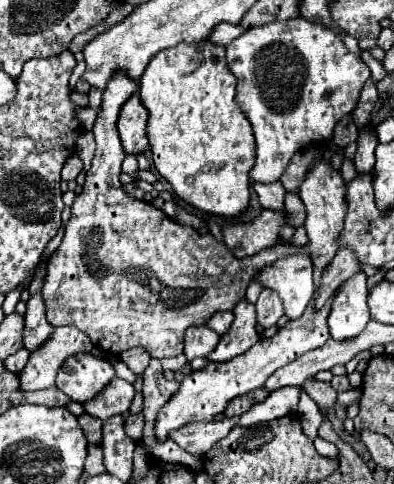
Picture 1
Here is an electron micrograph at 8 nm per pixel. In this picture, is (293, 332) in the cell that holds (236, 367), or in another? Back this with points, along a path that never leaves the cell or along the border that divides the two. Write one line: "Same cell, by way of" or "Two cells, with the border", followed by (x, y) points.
Same cell, by way of (291, 345)

